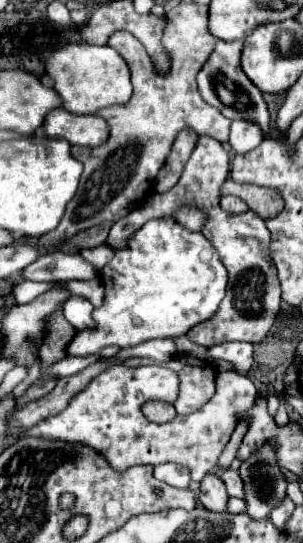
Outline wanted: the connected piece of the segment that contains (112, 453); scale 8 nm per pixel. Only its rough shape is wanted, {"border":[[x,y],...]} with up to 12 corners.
{"border":[[158,364],[98,374],[20,438],[98,450],[116,472],[178,462],[200,482],[254,404],[238,372],[200,410],[154,424],[178,374]]}

